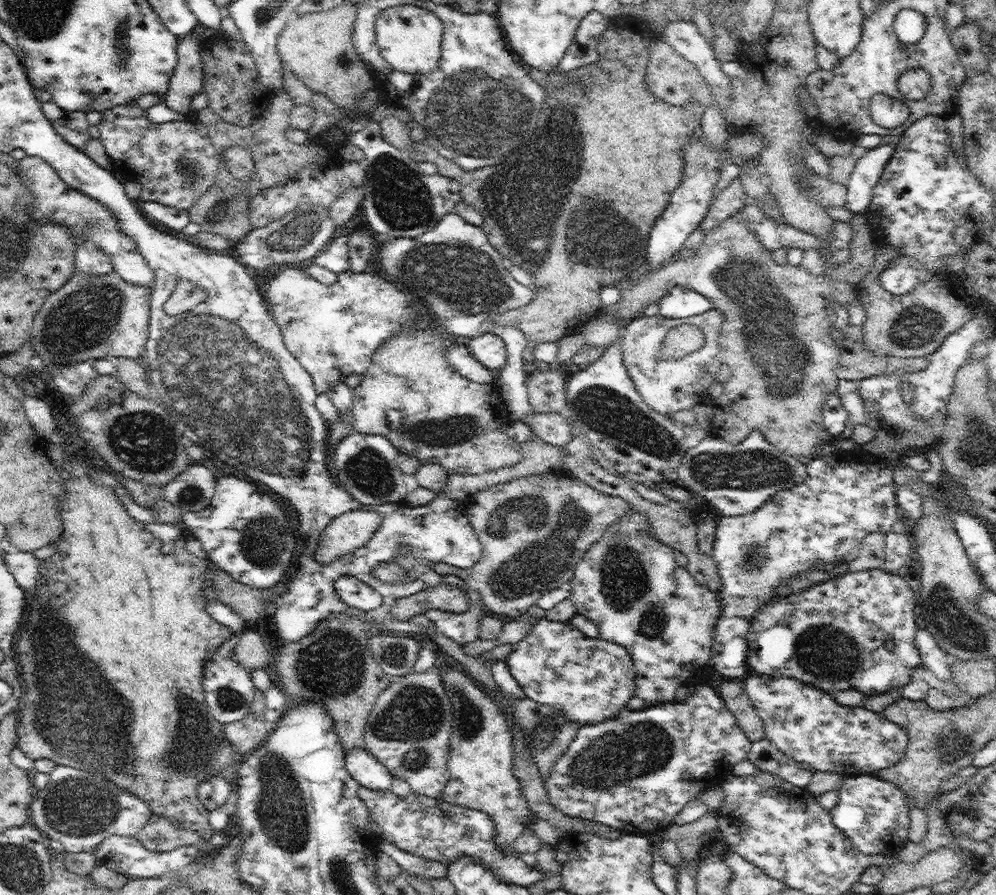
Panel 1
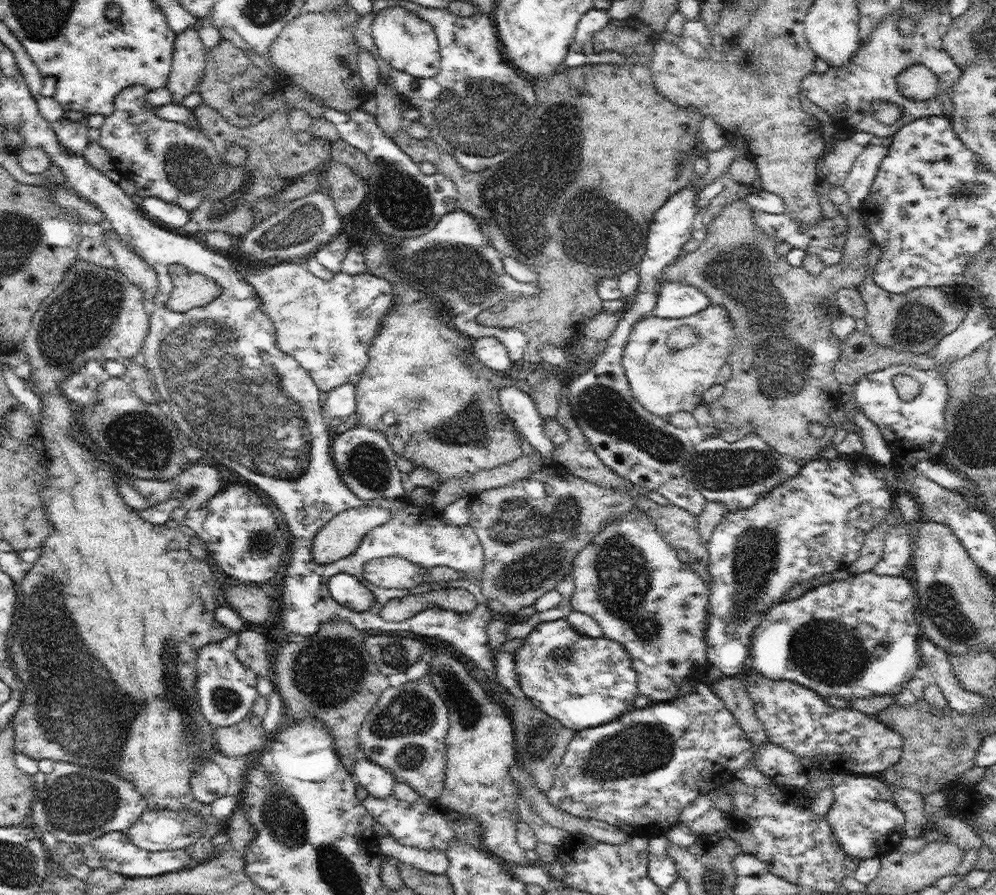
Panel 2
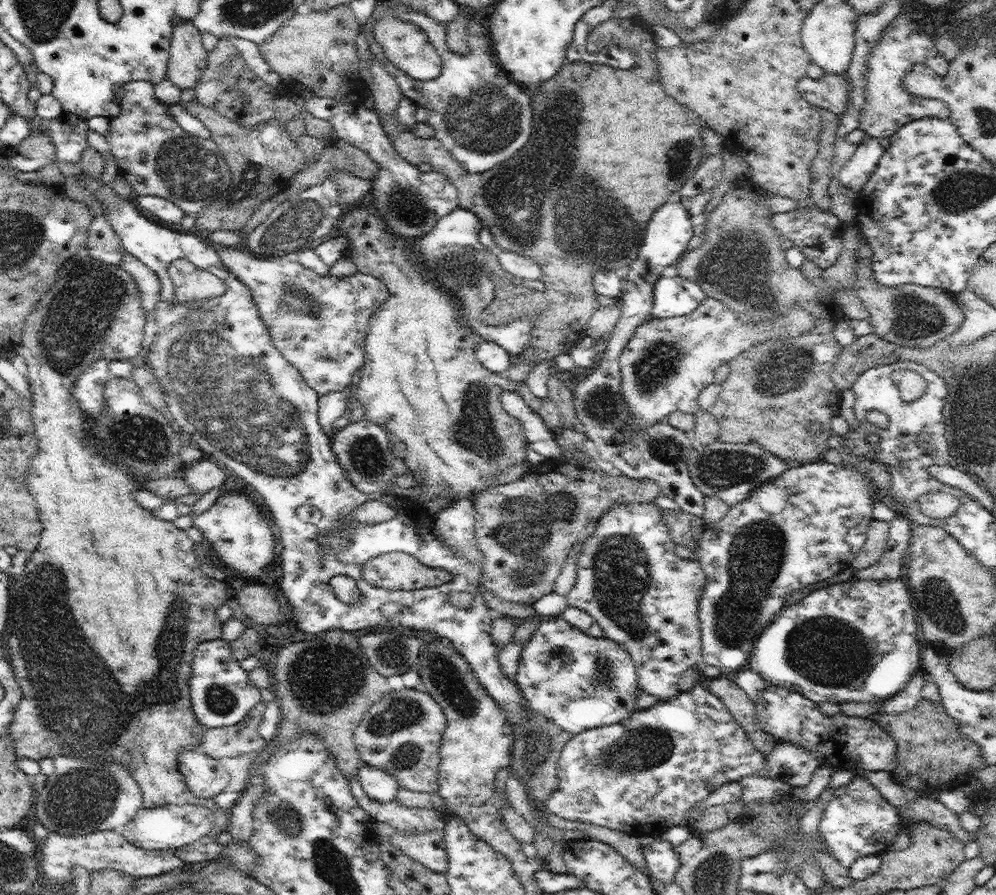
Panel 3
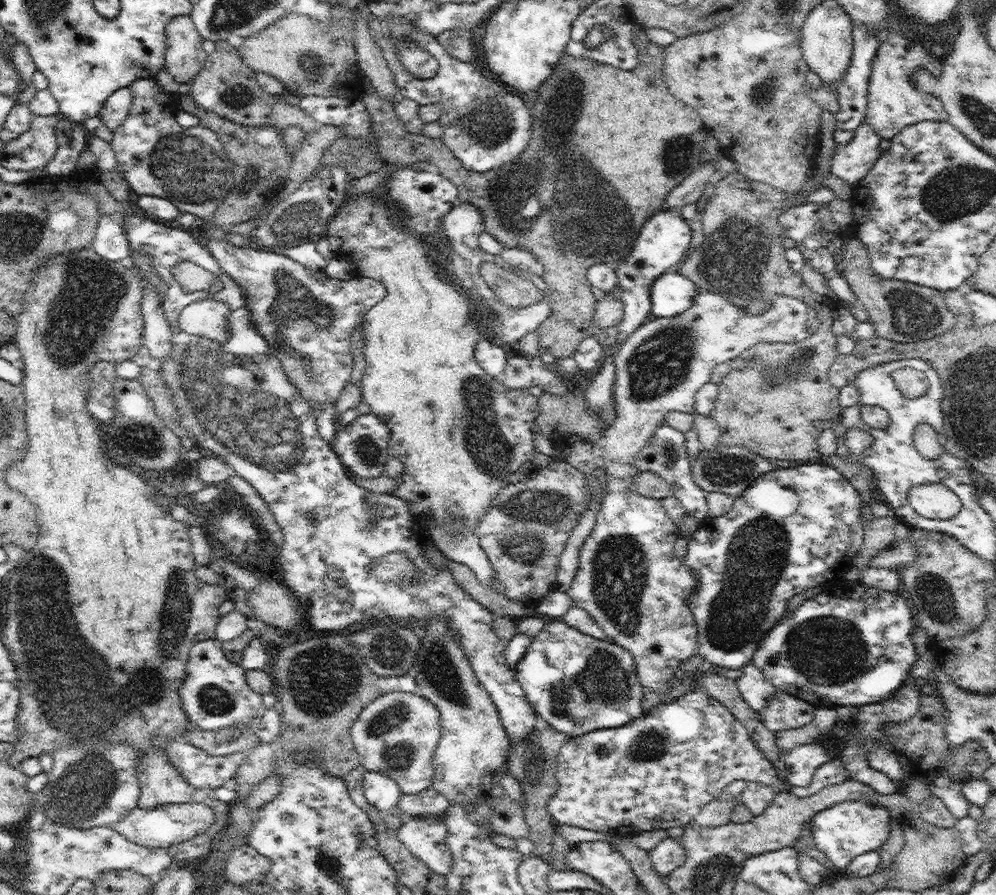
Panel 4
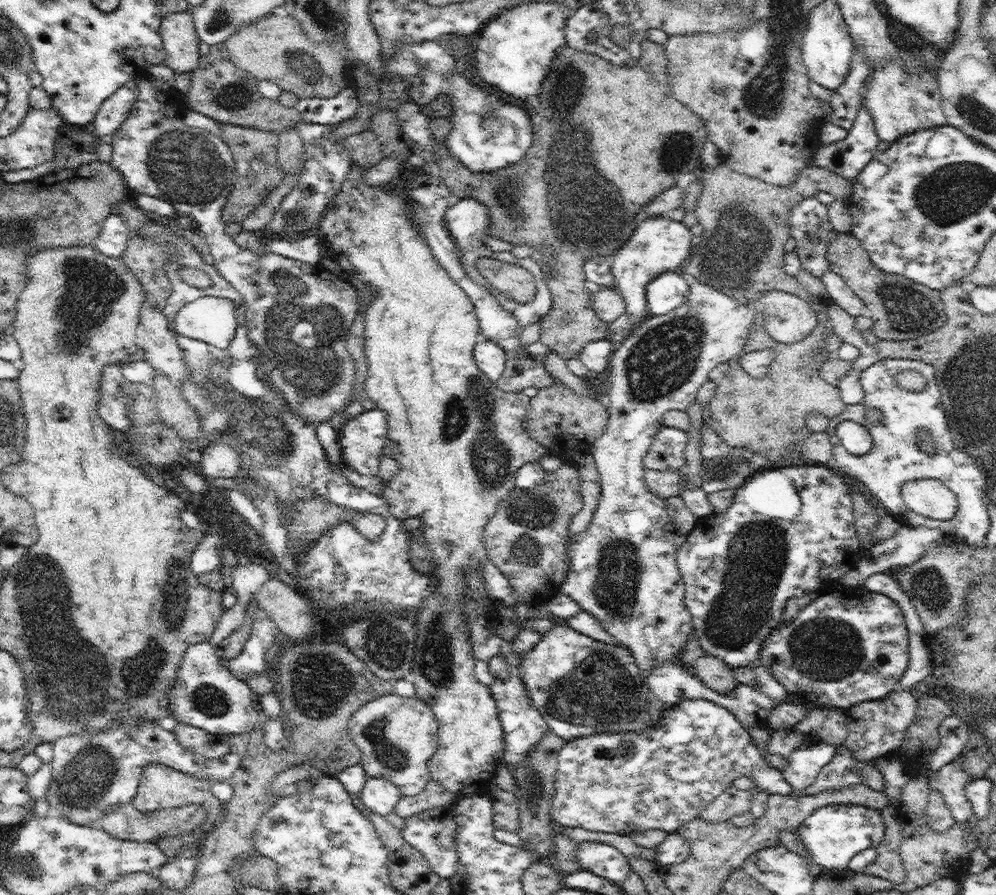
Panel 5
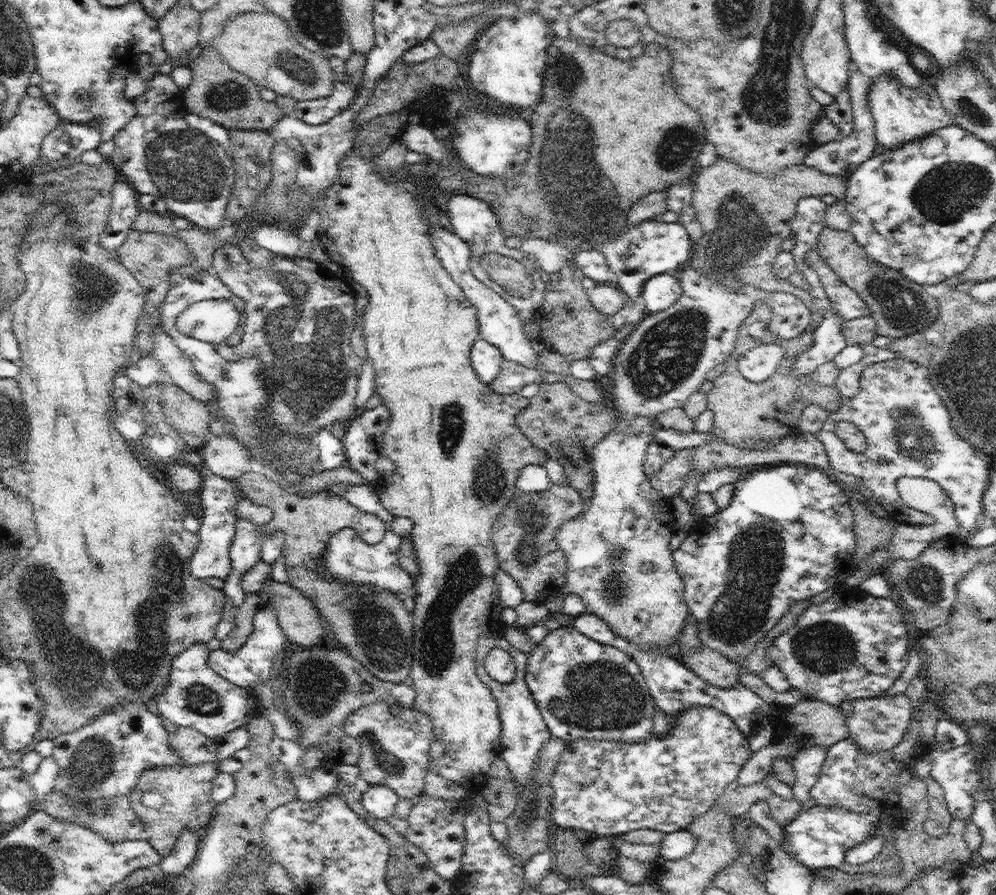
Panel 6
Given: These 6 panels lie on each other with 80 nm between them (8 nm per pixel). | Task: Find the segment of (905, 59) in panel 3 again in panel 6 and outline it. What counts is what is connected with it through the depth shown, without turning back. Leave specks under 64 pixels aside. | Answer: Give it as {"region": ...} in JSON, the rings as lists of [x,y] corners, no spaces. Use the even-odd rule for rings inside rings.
{"region":[[[880,75],[872,85],[868,102],[875,120],[877,143],[884,149],[895,149],[953,123],[930,80],[922,79],[917,89],[911,89],[890,75]]]}

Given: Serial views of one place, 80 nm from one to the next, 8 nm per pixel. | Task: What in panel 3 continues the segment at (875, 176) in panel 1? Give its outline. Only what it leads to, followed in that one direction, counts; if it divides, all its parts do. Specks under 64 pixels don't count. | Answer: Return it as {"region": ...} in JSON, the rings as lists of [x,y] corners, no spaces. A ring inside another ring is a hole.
{"region":[[[866,133],[852,158],[840,169],[838,178],[842,186],[853,191],[854,200],[879,165],[884,153],[885,149],[878,143],[878,139]]]}

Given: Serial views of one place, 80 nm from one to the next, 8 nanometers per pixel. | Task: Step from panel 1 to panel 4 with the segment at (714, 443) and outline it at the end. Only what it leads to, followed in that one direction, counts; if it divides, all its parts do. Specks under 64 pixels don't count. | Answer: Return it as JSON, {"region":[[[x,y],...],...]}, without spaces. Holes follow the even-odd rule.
{"region":[[[722,443],[716,446],[716,450],[702,450],[696,459],[691,462],[691,473],[696,484],[707,493],[722,492],[738,497],[743,490],[755,483],[755,480],[766,472],[774,469],[776,464],[754,454],[752,450],[744,446],[726,446]]]}

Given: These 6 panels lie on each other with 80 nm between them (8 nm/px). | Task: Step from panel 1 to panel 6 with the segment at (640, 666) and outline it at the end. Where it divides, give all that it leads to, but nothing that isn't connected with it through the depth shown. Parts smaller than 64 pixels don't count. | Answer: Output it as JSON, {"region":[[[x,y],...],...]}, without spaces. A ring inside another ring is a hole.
{"region":[[[688,264],[683,268],[688,268],[688,270],[686,270],[686,272],[682,272],[682,270],[680,270],[677,273],[683,290],[682,296],[670,308],[663,310],[662,312],[645,316],[642,319],[642,322],[637,324],[634,332],[630,333],[628,340],[620,346],[617,355],[615,356],[612,368],[613,372],[610,375],[612,383],[614,383],[611,385],[612,403],[610,401],[609,404],[616,412],[618,424],[616,424],[616,428],[608,434],[608,437],[604,438],[604,440],[600,440],[600,442],[594,446],[594,450],[592,450],[591,470],[595,473],[595,485],[591,503],[584,511],[584,515],[580,516],[580,519],[560,525],[555,534],[558,546],[563,550],[568,564],[566,582],[561,588],[561,593],[564,595],[576,593],[581,600],[584,601],[587,610],[602,618],[602,620],[605,620],[613,632],[619,634],[622,638],[625,638],[630,642],[635,642],[640,648],[657,650],[664,654],[668,652],[666,648],[670,648],[670,645],[678,642],[677,638],[682,634],[682,628],[684,628],[684,625],[686,624],[689,608],[685,601],[685,584],[678,574],[676,565],[674,564],[673,551],[670,550],[670,538],[672,538],[673,534],[677,530],[673,521],[672,502],[670,497],[662,496],[660,492],[651,485],[651,482],[645,473],[644,466],[646,452],[648,451],[648,447],[650,447],[650,443],[652,443],[652,440],[656,435],[656,431],[659,428],[657,424],[657,416],[671,409],[683,408],[686,405],[688,398],[690,398],[692,394],[696,393],[696,391],[701,388],[701,385],[707,380],[706,375],[708,372],[710,372],[710,370],[712,370],[717,364],[725,363],[729,358],[731,358],[732,351],[736,346],[740,325],[743,324],[745,318],[748,318],[748,315],[752,312],[754,305],[758,301],[762,301],[762,303],[766,303],[766,305],[770,307],[771,318],[767,330],[769,332],[773,332],[782,340],[792,340],[792,338],[800,336],[807,330],[809,324],[812,322],[811,305],[797,295],[780,291],[768,292],[754,288],[749,284],[743,284],[739,290],[731,290],[731,288],[722,286],[715,280],[708,278],[705,274],[694,270],[691,266],[688,266]]]}

